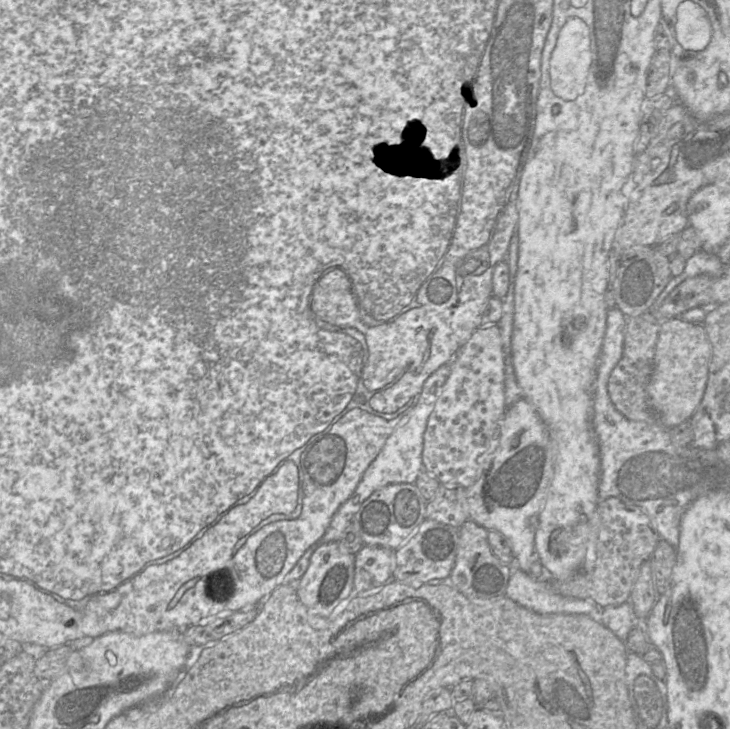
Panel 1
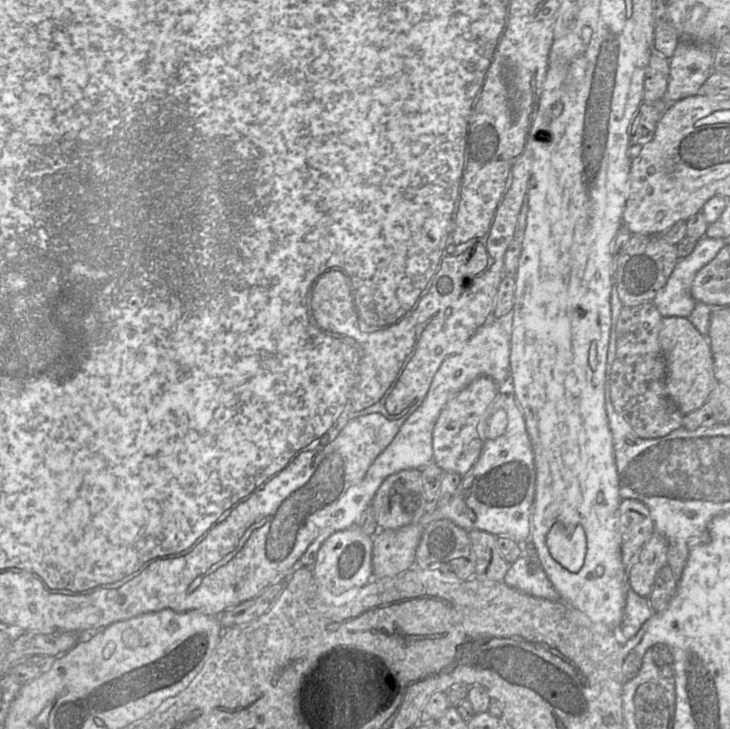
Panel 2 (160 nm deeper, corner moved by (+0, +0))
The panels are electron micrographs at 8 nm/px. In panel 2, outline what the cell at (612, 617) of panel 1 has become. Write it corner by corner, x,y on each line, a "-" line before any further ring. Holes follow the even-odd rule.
629,588
626,595
624,618
618,629
620,638
629,640
634,637
654,613
648,598
639,596

